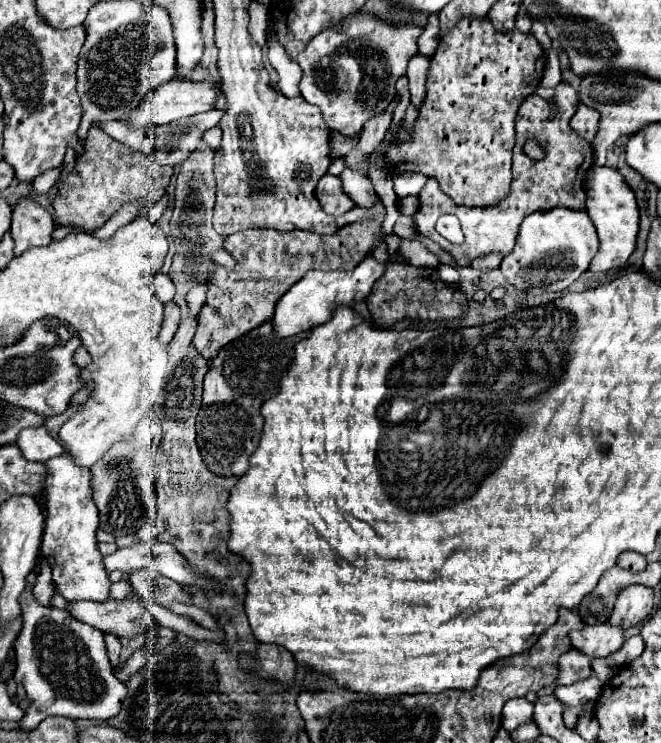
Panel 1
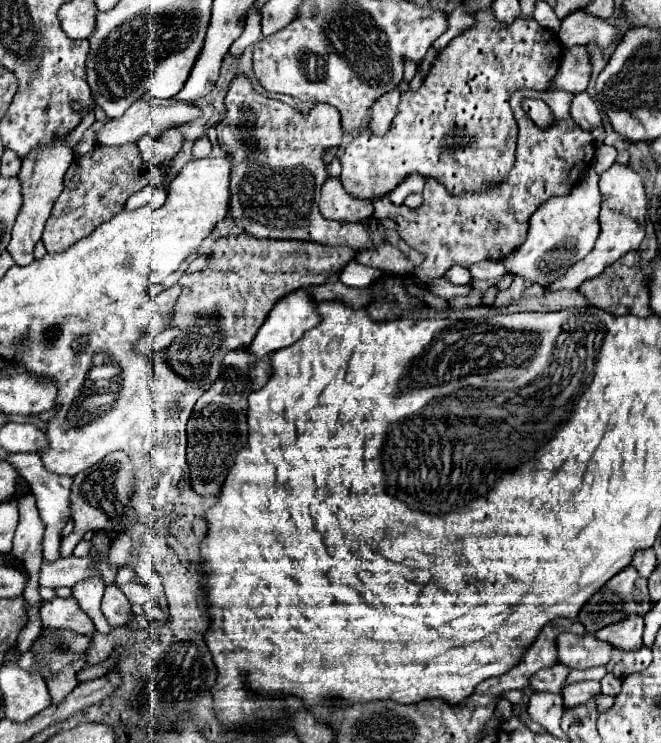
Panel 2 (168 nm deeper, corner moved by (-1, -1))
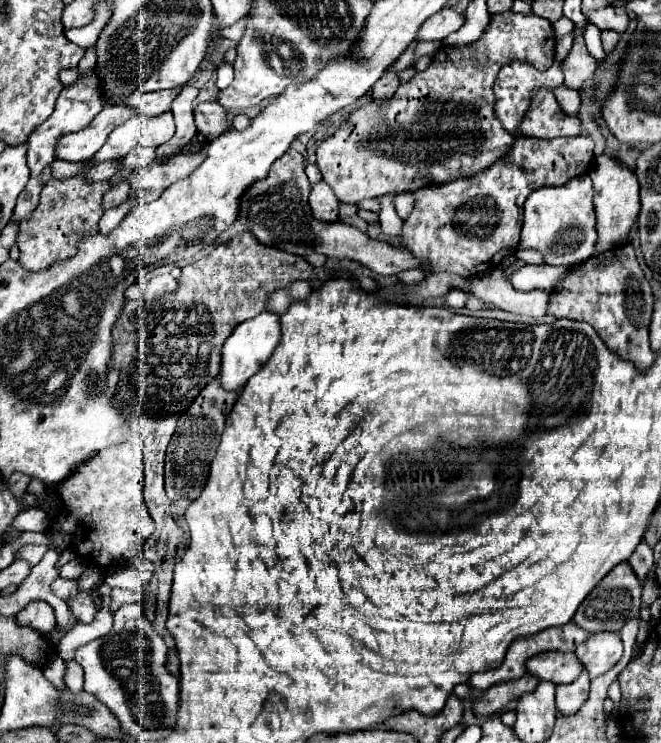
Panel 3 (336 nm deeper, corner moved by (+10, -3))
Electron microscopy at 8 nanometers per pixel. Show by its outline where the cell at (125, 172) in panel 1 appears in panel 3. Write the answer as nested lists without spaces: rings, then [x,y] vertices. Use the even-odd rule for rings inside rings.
[[[85,172],[75,180],[49,180],[41,190],[41,200],[31,216],[17,226],[17,246],[21,250],[19,264],[27,272],[43,272],[57,262],[73,258],[81,238],[97,234],[99,218],[103,216],[101,198],[105,194],[105,182],[87,184]]]

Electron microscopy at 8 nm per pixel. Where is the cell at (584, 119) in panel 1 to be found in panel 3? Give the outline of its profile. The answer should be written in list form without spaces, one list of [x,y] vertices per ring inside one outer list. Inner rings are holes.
[[[561,84],[561,86],[557,86],[557,88],[553,90],[553,94],[555,94],[557,102],[561,104],[561,108],[563,108],[567,114],[577,116],[579,106],[581,106],[581,96],[579,96],[577,90],[573,90],[573,88],[565,88],[565,86]]]

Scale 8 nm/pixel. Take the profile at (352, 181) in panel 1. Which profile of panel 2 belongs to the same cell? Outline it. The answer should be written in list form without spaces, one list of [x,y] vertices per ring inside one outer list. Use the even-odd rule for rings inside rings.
[[[520,90],[512,96],[510,104],[518,122],[518,148],[516,148],[516,164],[508,174],[506,182],[498,188],[490,188],[488,192],[468,194],[468,196],[448,196],[444,186],[432,178],[426,178],[424,186],[424,202],[420,208],[396,206],[390,202],[388,196],[372,200],[374,204],[374,218],[394,218],[398,222],[398,234],[418,252],[426,256],[420,268],[416,268],[416,276],[424,282],[432,278],[440,278],[450,266],[470,266],[482,260],[500,260],[516,250],[526,236],[530,216],[552,196],[566,196],[576,180],[582,176],[582,170],[588,170],[594,160],[594,138],[586,130],[570,120],[570,102],[574,94],[564,90]],[[526,98],[540,98],[548,100],[552,110],[556,112],[558,122],[540,130],[530,116],[522,110],[522,100]]]

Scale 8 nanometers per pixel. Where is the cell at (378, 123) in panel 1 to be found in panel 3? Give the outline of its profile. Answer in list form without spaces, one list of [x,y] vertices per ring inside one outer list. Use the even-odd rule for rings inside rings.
[[[385,72],[377,82],[375,82],[375,86],[373,86],[373,100],[375,102],[385,102],[385,100],[389,100],[393,94],[395,94],[395,90],[399,88],[399,76],[397,76],[397,72]]]

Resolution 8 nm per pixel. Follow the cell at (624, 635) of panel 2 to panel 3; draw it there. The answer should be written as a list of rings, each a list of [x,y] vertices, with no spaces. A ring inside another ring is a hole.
[[[591,634],[589,642],[577,646],[575,654],[593,680],[615,666],[623,654],[623,644],[619,634]]]

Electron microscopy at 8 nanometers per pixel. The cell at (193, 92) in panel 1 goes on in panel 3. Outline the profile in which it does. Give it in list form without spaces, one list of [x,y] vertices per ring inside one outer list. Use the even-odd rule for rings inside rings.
[[[113,104],[107,106],[105,110],[101,110],[87,128],[79,130],[79,132],[69,132],[63,134],[57,140],[55,146],[55,158],[67,160],[67,162],[83,162],[89,160],[107,140],[107,136],[111,134],[111,130],[119,124],[123,124],[125,120],[129,120],[133,116],[133,112],[129,110],[129,106],[121,106],[121,104]]]

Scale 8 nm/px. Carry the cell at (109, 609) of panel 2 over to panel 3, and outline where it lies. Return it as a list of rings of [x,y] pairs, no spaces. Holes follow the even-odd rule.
[[[79,592],[79,594],[75,594],[73,598],[69,598],[65,602],[67,602],[69,608],[73,608],[73,616],[79,622],[91,622],[97,614],[97,608],[93,606],[93,600],[91,600],[89,592]]]

